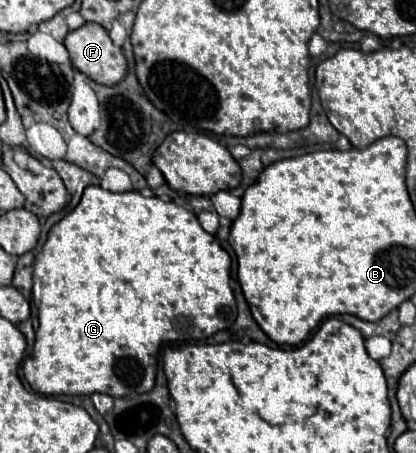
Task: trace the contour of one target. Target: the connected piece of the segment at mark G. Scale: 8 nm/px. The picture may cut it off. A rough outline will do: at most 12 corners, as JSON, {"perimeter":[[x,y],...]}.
{"perimeter":[[91,185],[33,263],[22,370],[151,391],[231,327],[231,259],[173,201]]}

